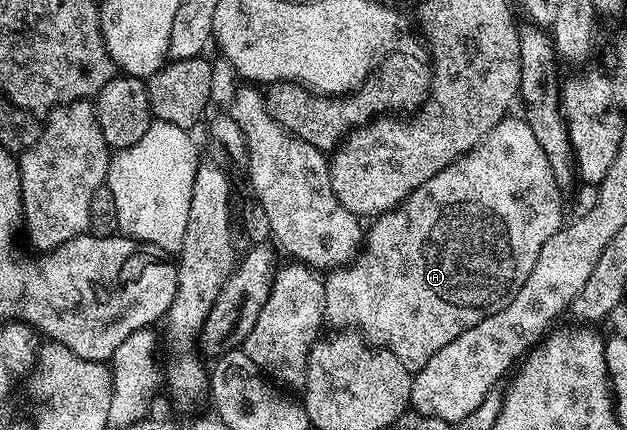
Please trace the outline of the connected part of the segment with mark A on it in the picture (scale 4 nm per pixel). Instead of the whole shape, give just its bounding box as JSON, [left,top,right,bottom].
[324,117,566,369]

